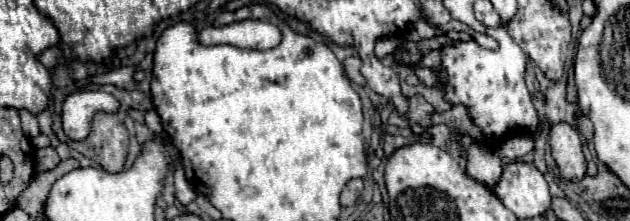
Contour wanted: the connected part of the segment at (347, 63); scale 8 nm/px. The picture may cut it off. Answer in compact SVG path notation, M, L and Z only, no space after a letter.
M348 57L348 59L344 59L344 71L346 71L348 79L352 83L356 83L356 85L364 85L366 83L364 77L360 75L360 65L362 65L360 57Z

